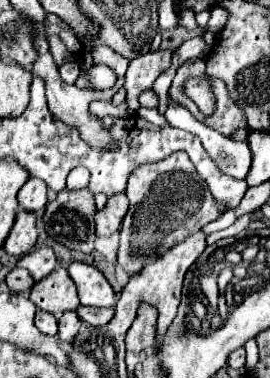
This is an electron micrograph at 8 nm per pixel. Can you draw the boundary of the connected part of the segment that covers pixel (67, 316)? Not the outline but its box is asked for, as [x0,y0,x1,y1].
[58,311,82,341]

